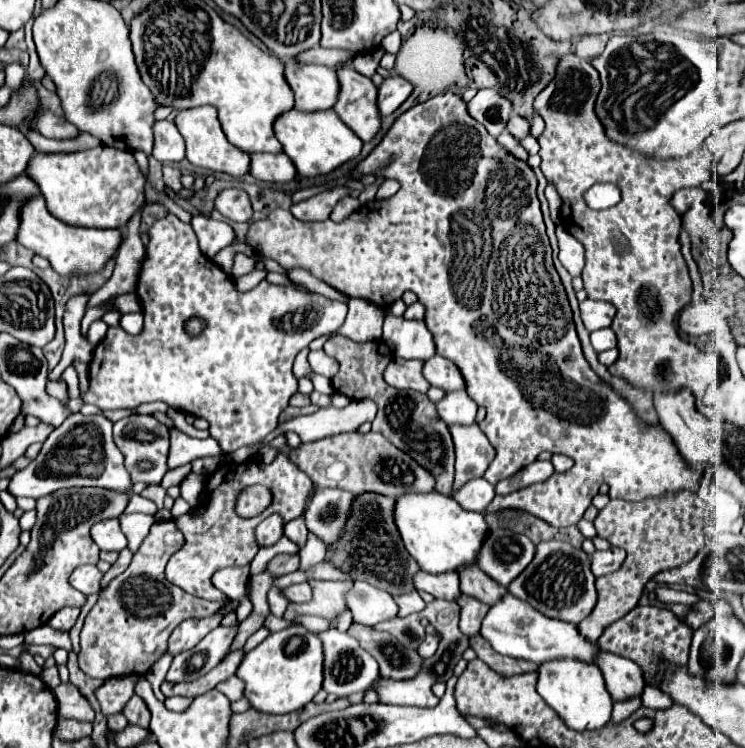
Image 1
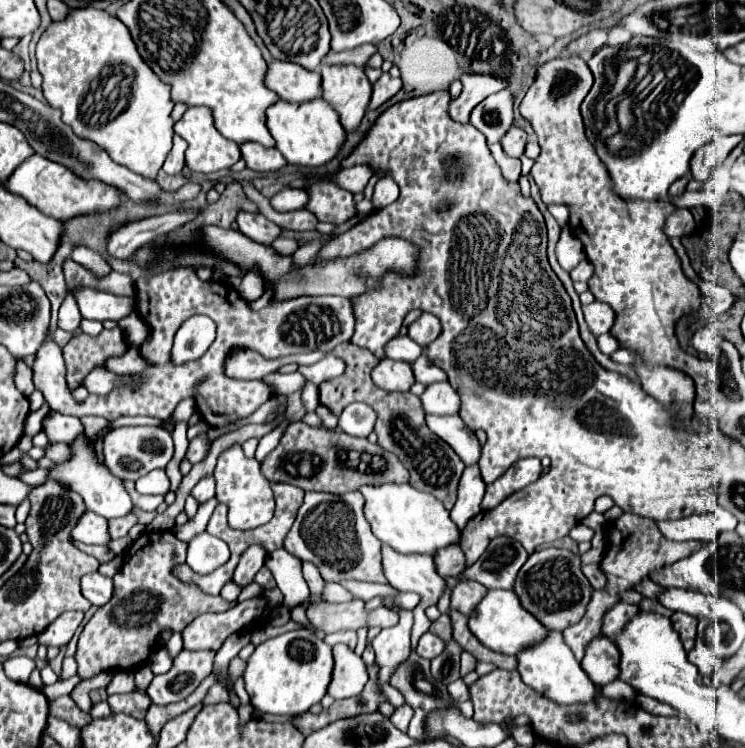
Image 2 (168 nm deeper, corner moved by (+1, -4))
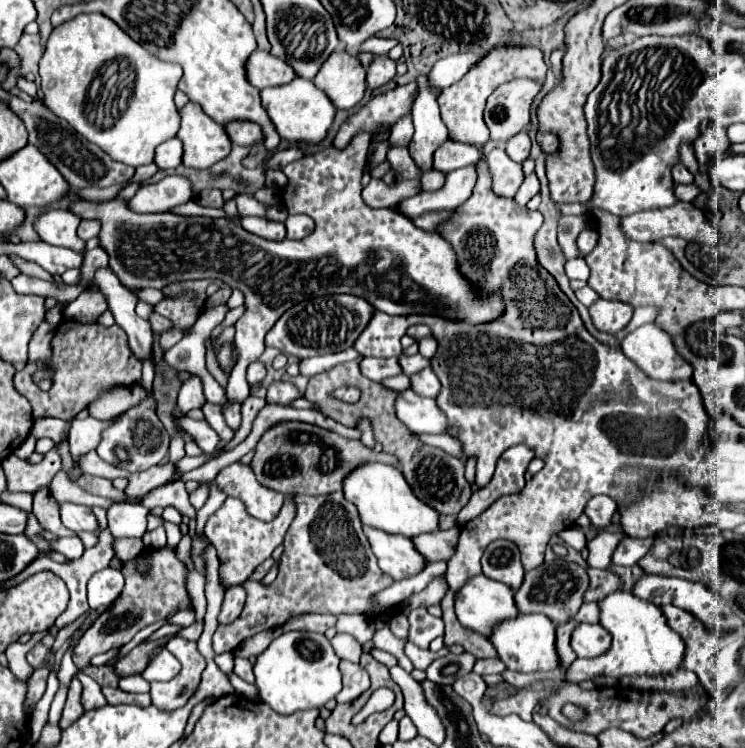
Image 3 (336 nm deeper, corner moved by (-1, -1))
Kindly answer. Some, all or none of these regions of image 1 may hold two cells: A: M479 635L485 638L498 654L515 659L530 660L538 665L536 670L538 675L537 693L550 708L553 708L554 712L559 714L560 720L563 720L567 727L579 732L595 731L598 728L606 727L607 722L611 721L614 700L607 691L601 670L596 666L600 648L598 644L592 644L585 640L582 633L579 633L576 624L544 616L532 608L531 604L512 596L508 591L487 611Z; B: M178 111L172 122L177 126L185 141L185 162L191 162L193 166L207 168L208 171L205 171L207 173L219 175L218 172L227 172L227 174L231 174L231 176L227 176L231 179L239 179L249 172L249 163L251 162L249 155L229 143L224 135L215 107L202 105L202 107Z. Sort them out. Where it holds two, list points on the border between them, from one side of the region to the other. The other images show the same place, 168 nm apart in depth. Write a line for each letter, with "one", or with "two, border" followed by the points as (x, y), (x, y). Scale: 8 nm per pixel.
A: two, border (595, 662), (588, 663), (576, 658), (560, 658), (549, 659), (538, 665)
B: one

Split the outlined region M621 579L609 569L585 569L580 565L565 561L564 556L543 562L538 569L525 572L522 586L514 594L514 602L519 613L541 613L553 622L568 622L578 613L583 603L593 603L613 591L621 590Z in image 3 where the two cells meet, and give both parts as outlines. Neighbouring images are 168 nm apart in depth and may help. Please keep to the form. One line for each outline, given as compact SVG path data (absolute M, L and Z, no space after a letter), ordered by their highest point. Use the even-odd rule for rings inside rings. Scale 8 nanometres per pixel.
M564 556L556 561L550 558L538 569L525 572L522 586L515 591L514 602L519 613L541 613L553 622L565 623L578 613L588 584L584 567L565 561Z
M586 569L589 584L583 595L583 603L593 603L599 601L599 598L605 594L613 593L613 591L621 590L621 579L610 572L609 569Z

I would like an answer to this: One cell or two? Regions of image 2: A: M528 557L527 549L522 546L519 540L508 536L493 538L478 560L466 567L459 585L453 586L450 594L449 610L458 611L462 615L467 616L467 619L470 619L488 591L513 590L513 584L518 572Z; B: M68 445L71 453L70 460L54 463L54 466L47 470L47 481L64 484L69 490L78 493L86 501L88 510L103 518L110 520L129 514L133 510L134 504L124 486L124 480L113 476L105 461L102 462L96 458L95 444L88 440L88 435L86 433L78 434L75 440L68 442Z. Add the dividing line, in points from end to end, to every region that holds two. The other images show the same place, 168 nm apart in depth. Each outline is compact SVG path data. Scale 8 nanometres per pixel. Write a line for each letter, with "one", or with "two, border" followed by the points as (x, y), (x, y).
A: two, border (463, 578), (475, 580), (488, 590)
B: one

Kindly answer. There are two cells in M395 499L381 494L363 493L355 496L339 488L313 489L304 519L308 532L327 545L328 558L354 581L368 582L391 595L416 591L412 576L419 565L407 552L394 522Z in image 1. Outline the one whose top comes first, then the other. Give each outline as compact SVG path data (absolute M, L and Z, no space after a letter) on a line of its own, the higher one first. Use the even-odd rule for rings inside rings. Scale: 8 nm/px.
M339 488L313 489L304 519L308 532L327 545L327 549L338 545L346 535L347 522L352 514L355 494Z
M363 493L357 495L352 505L352 514L346 527L346 535L336 547L329 550L328 558L354 581L368 582L391 595L403 595L416 591L412 576L419 565L407 552L394 522L395 499L381 494Z

